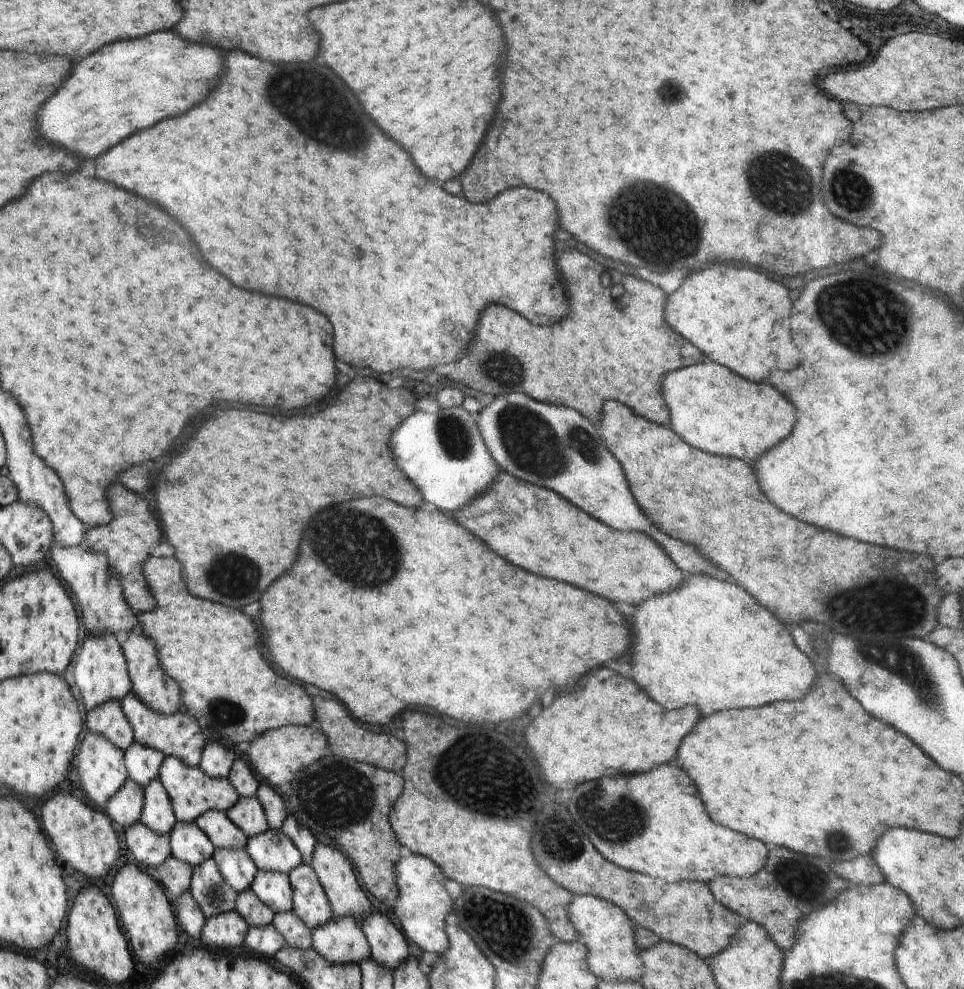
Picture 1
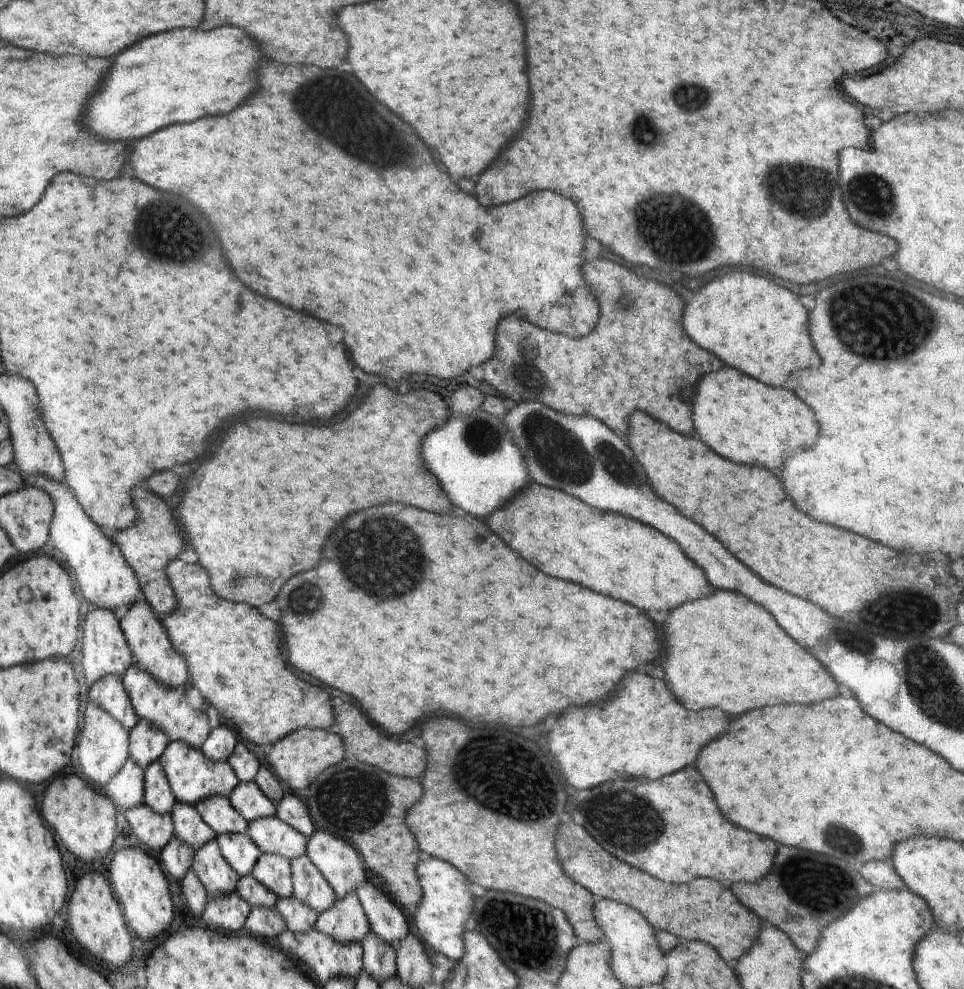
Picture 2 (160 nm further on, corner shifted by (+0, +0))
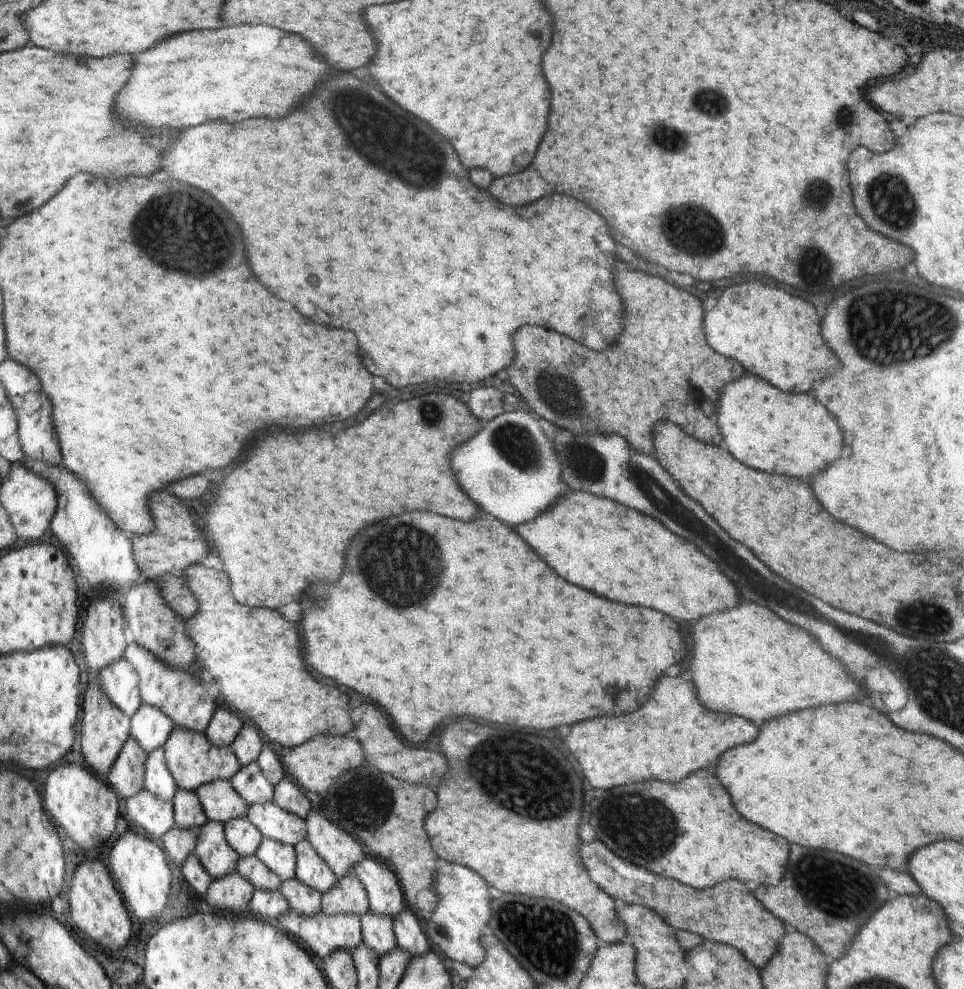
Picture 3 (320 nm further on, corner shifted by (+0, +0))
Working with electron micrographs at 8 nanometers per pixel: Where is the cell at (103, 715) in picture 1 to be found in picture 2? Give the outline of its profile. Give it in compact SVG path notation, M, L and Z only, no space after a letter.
M108 675L94 686L86 688L88 702L97 704L102 710L116 717L130 732L136 724L135 713L122 675Z

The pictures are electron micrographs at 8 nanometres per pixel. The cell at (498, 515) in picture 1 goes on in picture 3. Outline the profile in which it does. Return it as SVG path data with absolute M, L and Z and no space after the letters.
M570 491L562 498L562 504L558 502L552 510L544 512L534 522L518 526L518 532L534 548L534 552L538 552L540 558L544 558L544 562L548 562L562 578L614 602L648 606L686 622L714 612L725 613L744 602L737 584L731 578L726 578L716 562L704 556L692 542L672 534L650 516L644 516L618 502L598 498L591 492Z

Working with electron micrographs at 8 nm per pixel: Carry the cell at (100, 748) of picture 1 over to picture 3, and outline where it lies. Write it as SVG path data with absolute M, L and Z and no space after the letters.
M97 674L87 675L86 685L88 690L84 692L84 718L82 718L82 730L80 730L82 754L84 754L84 761L92 766L92 770L96 770L96 774L106 776L114 766L116 758L120 756L124 744L128 742L128 738L131 738L131 720L100 690Z

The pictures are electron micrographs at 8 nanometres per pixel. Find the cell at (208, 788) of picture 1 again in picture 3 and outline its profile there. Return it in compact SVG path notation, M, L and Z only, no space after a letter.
M175 726L163 748L166 766L174 778L177 788L196 791L200 786L220 779L230 781L242 769L230 745L222 748L212 746L205 734L182 728L182 726Z

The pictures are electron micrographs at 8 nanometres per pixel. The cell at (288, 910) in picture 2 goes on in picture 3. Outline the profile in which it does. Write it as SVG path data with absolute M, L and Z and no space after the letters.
M296 877L290 880L281 880L280 892L284 896L290 910L302 916L312 916L321 911L321 894L318 890L312 890L306 884L300 884Z

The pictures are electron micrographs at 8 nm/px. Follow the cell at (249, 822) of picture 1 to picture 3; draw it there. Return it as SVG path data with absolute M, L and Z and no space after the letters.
M257 762L243 767L229 782L249 807L274 800L274 787L266 780Z

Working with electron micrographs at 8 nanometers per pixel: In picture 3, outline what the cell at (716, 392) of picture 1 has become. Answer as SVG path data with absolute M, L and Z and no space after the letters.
M750 374L722 392L720 406L716 406L717 423L732 456L746 466L794 478L812 478L840 458L842 430L836 418L828 410L824 414L824 406L810 394L782 392Z

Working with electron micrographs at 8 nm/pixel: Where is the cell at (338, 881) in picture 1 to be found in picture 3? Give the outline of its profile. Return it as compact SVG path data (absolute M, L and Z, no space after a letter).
M311 810L306 816L307 840L314 852L330 866L336 880L344 878L360 860L364 860L363 846L342 828L324 818L320 812Z

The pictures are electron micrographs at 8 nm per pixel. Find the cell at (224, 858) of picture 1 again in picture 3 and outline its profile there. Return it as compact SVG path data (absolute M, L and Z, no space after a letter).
M247 818L223 824L226 842L239 858L254 856L262 843L262 836Z

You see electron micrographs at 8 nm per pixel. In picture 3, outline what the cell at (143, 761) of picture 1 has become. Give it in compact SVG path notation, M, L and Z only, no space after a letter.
M141 706L130 720L131 738L147 755L164 746L175 728L174 720L154 706Z

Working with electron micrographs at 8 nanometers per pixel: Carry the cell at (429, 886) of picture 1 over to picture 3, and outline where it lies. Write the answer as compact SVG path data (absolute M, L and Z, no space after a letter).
M439 859L432 876L432 888L438 898L436 908L427 922L425 936L452 961L458 961L475 968L484 960L484 948L480 946L482 928L490 920L489 885L480 874L462 865Z

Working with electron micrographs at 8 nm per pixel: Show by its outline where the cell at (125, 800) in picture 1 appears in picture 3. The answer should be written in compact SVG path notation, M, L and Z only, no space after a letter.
M134 738L132 742L128 742L128 746L124 746L120 762L112 766L112 774L107 774L108 782L114 786L120 798L128 800L146 788L147 756Z

